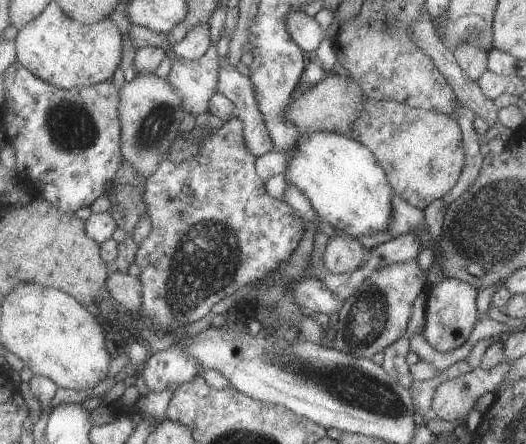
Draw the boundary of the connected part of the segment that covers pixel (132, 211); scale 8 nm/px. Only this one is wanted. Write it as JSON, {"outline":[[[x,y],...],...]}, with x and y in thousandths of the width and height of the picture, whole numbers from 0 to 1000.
{"outline":[[[236,363],[213,412],[213,428],[222,437],[221,446],[232,471],[221,471],[217,453],[217,471],[209,480],[241,527],[255,527],[266,491],[281,482],[281,464],[272,450],[279,403],[276,396],[266,396],[247,365]]]}

